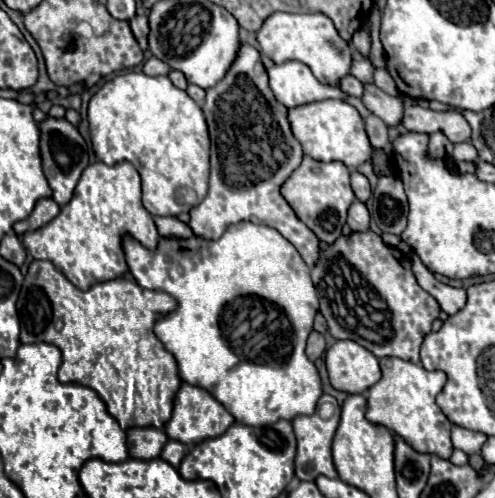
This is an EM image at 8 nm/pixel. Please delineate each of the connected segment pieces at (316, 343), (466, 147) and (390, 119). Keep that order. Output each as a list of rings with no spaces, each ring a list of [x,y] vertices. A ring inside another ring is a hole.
[[[312,332],[310,338],[308,338],[308,348],[306,348],[308,358],[314,362],[314,360],[318,360],[318,358],[324,354],[324,350],[326,350],[326,340],[324,340],[324,336],[318,334],[318,332]]]
[[[460,142],[454,146],[454,160],[466,160],[466,162],[474,162],[478,160],[476,156],[476,148],[470,142]]]
[[[366,84],[362,102],[372,114],[382,118],[388,128],[396,128],[402,124],[404,102],[400,96],[390,96],[390,94],[382,92],[380,88],[376,88],[374,84]]]

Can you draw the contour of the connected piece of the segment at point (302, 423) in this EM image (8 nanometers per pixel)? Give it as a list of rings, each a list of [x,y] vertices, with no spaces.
[[[322,394],[316,412],[312,416],[296,416],[292,420],[296,438],[298,438],[298,454],[296,454],[296,478],[314,482],[318,476],[336,478],[338,472],[332,459],[332,441],[340,421],[340,406],[334,397],[329,394]]]

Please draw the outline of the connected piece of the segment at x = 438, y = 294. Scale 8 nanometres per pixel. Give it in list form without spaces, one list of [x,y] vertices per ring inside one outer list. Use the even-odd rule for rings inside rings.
[[[414,254],[412,256],[412,270],[416,274],[416,280],[418,284],[430,294],[436,298],[436,302],[440,304],[440,308],[452,316],[456,312],[460,312],[464,306],[466,306],[466,290],[462,288],[452,288],[452,286],[446,286],[442,282],[438,282],[430,270],[426,270],[426,266],[422,264],[422,260]]]

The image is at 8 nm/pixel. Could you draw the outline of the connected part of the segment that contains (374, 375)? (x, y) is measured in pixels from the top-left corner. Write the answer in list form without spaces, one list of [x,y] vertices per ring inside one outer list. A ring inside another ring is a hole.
[[[336,340],[326,352],[330,384],[348,394],[362,394],[380,380],[378,358],[352,340]]]

